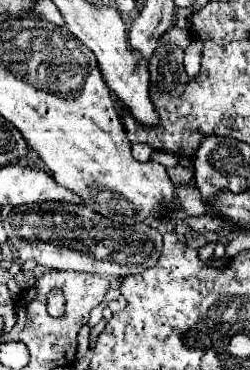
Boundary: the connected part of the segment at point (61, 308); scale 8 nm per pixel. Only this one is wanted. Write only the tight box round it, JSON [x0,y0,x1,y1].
[47,289,65,317]

